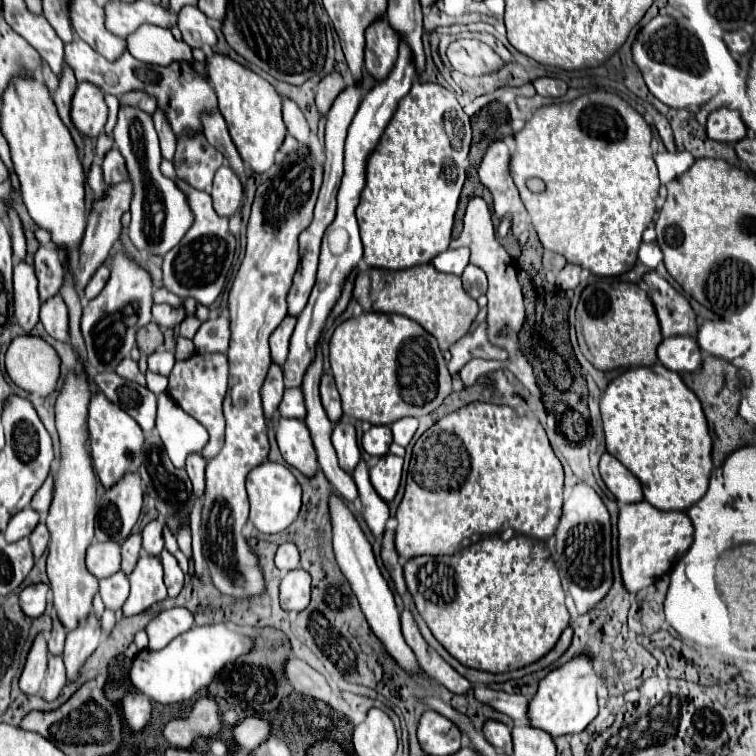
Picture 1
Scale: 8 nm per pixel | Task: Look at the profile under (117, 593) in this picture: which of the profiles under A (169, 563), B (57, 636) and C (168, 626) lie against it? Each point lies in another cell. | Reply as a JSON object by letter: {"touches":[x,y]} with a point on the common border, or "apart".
{"A":"apart","B":"apart","C":"apart"}

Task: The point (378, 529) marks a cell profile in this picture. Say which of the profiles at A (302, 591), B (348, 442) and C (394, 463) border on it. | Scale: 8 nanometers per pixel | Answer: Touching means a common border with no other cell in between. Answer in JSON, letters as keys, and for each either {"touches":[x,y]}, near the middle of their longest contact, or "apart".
{"A":"apart","B":{"touches":[356,466]},"C":{"touches":[374,487]}}

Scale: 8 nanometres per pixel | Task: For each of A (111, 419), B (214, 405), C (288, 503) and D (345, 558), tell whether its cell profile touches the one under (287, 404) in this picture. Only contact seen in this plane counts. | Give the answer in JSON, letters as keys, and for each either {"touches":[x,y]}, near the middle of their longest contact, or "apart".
{"A":"apart","B":"apart","C":"apart","D":"apart"}

